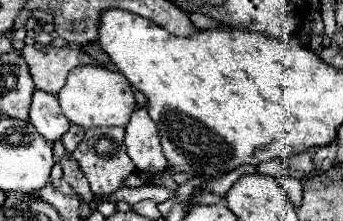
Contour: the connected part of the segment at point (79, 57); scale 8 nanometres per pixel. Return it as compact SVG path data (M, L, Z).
M42 44L24 46L20 50L22 58L28 64L28 72L38 90L58 94L66 82L68 72L78 64L92 64L94 60L82 52L80 46L52 48Z

